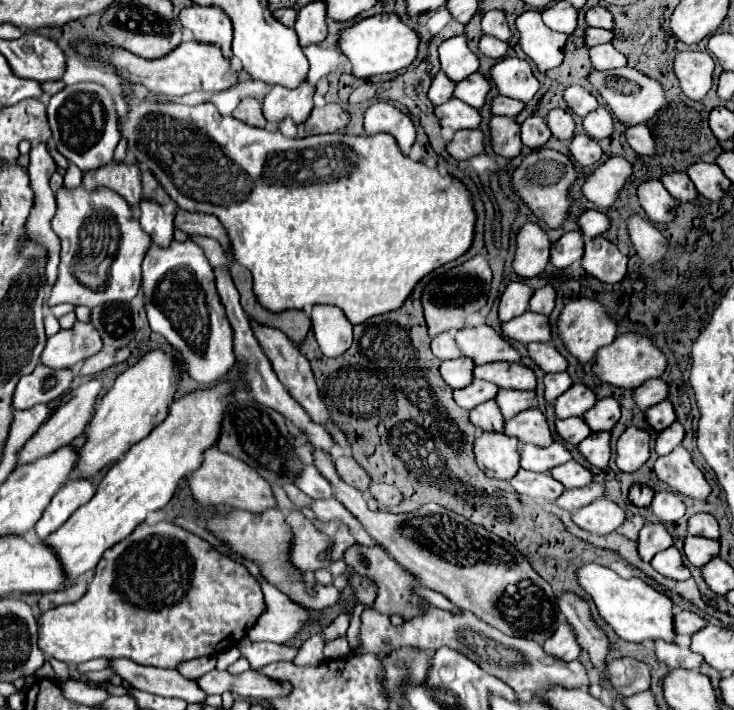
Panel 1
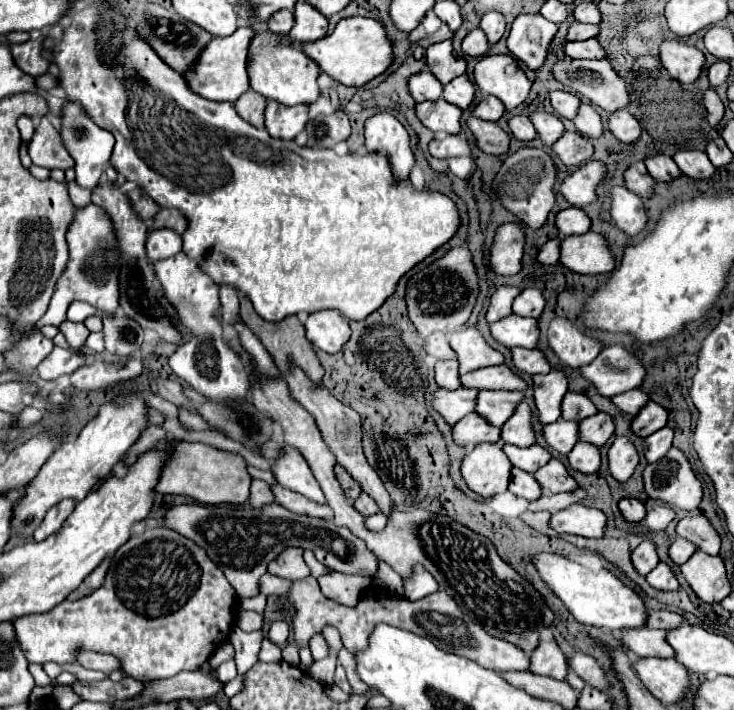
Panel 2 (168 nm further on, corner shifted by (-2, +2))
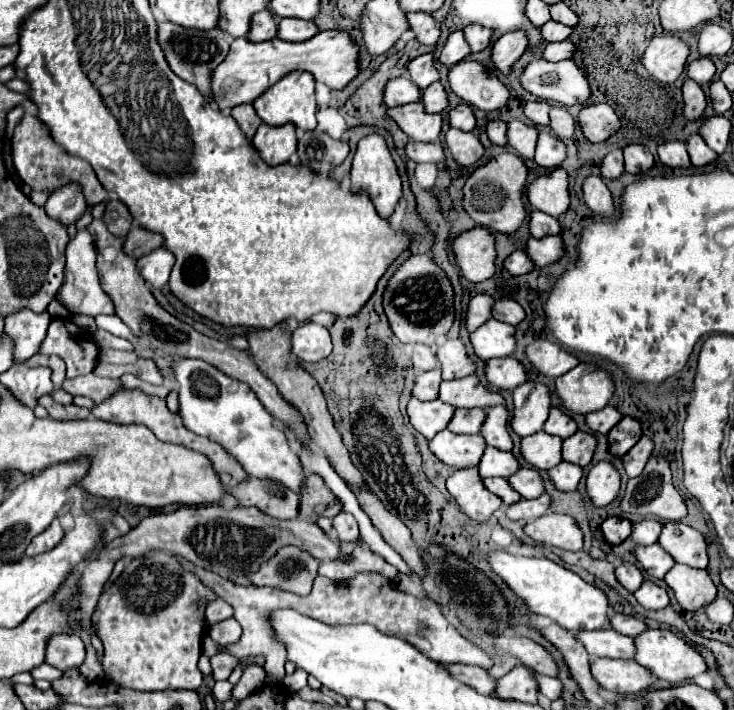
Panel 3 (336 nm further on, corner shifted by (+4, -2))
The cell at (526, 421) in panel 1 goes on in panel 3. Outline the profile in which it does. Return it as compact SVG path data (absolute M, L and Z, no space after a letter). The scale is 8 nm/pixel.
M494 406L486 410L486 418L480 428L480 434L484 436L486 444L498 450L512 450L512 438L508 434L508 420L510 420L510 414L506 406Z

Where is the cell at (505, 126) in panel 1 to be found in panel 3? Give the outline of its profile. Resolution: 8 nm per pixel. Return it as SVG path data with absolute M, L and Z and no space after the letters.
M448 128L446 146L460 166L472 166L484 154L484 146L472 132L460 132L456 128Z

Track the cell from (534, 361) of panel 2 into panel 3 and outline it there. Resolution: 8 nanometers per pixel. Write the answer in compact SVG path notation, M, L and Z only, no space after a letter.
M512 356L486 360L484 374L486 374L488 384L498 390L514 390L516 386L526 382L524 366Z

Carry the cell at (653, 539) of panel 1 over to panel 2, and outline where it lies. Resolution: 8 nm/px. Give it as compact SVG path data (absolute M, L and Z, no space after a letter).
M648 538L632 552L632 564L642 576L646 576L652 568L656 568L658 562L660 562L660 558L656 552L656 544Z

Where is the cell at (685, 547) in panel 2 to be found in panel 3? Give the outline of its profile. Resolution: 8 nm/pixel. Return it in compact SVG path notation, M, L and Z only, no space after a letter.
M652 544L652 546L636 546L632 550L634 558L638 560L638 566L648 572L654 580L662 580L664 574L674 566L672 556L668 556L668 552L664 552L660 548L660 544Z

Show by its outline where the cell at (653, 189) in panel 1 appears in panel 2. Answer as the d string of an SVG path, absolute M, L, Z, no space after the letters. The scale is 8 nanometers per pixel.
M644 162L632 164L632 166L626 170L624 180L626 180L626 188L632 190L634 194L638 194L640 198L650 196L650 192L654 190L654 184L656 184L656 180L646 172L646 164L644 164Z

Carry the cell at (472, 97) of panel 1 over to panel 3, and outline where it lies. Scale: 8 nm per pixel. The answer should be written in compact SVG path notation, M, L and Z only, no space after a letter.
M432 82L426 90L422 90L420 102L424 106L426 112L434 114L434 112L442 112L448 106L448 98L444 92L444 86L440 82Z

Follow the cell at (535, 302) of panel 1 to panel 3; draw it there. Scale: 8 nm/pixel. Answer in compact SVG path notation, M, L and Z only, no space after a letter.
M502 298L502 300L494 302L494 306L492 306L492 318L498 320L498 322L506 322L506 324L516 326L524 318L524 308L516 300Z

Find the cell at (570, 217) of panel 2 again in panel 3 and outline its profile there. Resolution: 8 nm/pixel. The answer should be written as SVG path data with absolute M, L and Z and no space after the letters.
M532 210L530 212L530 220L528 220L528 230L534 238L544 238L544 236L554 236L560 232L560 224L556 218L544 214L544 212L538 212L538 210Z

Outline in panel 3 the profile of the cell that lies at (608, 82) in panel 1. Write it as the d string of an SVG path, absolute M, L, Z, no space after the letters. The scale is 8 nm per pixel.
M532 60L520 74L520 84L540 102L554 102L562 106L586 104L590 88L584 70L574 60L546 62Z

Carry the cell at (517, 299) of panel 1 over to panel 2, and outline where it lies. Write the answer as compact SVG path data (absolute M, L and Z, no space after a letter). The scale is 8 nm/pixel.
M500 286L500 288L492 294L492 298L490 298L490 308L488 308L488 312L486 312L488 324L498 322L498 320L502 320L502 318L506 318L506 316L512 314L512 302L514 302L514 298L518 296L518 292L520 292L520 288L516 288L516 286Z

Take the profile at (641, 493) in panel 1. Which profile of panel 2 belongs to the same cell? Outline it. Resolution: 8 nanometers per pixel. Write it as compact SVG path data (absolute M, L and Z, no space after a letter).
M622 498L618 502L618 508L622 510L624 518L630 522L640 522L646 516L646 506L636 498Z

